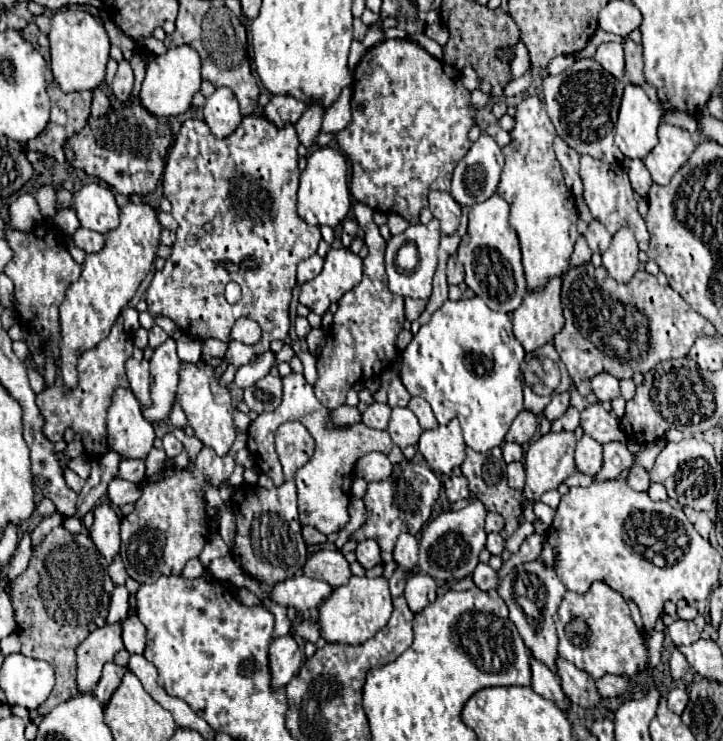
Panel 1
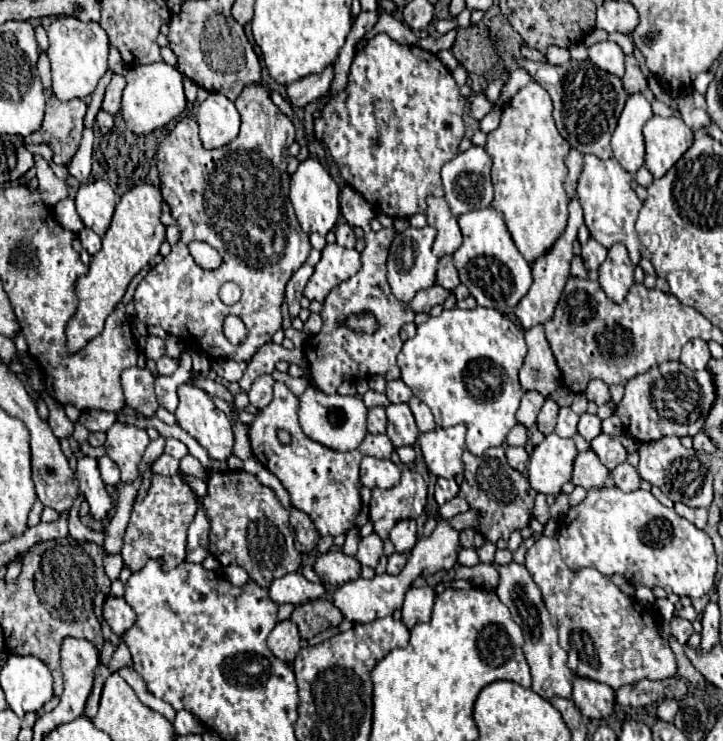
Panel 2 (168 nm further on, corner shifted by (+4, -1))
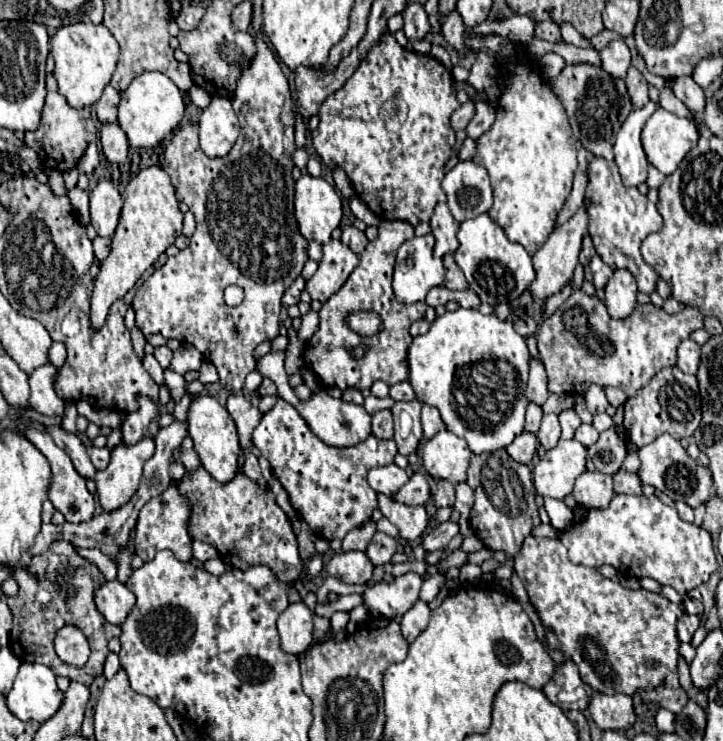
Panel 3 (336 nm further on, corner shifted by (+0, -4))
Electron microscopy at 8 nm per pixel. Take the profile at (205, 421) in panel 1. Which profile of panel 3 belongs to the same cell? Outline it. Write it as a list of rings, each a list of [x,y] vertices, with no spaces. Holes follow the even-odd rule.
[[[198,395],[192,399],[188,407],[188,435],[194,441],[194,449],[204,465],[204,469],[220,483],[228,483],[238,473],[238,455],[240,455],[240,443],[236,425],[226,411],[214,397],[210,395]]]

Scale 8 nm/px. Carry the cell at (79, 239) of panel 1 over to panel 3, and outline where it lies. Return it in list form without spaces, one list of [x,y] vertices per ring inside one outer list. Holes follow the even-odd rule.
[[[96,237],[94,241],[94,255],[98,261],[104,261],[110,253],[110,239],[108,237]]]

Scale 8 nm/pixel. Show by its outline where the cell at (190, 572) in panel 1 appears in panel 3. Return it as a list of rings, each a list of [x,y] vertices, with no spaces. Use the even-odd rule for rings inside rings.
[[[194,541],[194,559],[198,561],[208,561],[208,559],[214,559],[218,557],[218,551],[214,551],[214,547],[210,547],[208,543],[198,543]]]

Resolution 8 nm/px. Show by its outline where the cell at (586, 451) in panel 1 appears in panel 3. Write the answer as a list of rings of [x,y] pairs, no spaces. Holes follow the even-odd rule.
[[[584,471],[574,485],[574,497],[578,505],[586,509],[604,509],[614,497],[612,487],[614,475],[606,475],[602,471]]]

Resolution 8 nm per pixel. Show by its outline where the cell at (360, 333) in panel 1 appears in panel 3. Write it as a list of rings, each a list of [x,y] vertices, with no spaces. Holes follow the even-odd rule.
[[[382,221],[378,237],[372,243],[368,243],[366,249],[360,253],[360,265],[352,271],[352,275],[342,285],[342,289],[334,293],[326,303],[322,303],[322,309],[318,313],[320,329],[308,341],[308,347],[304,351],[304,361],[306,361],[306,367],[320,379],[324,387],[338,387],[342,391],[346,387],[356,387],[364,391],[364,389],[370,389],[376,379],[382,379],[388,385],[408,381],[406,351],[412,343],[408,329],[414,321],[424,317],[426,305],[424,303],[412,303],[412,305],[400,303],[392,293],[392,271],[394,271],[398,247],[410,237],[414,237],[414,227],[410,223]],[[360,309],[372,309],[380,313],[384,321],[384,331],[380,331],[380,335],[360,337],[346,327],[344,317]],[[358,345],[368,347],[364,357],[352,355],[352,349]]]

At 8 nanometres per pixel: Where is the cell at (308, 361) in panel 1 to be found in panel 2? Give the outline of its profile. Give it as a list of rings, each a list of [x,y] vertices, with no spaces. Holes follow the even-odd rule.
[[[268,342],[268,344],[264,344],[264,346],[252,356],[252,360],[250,360],[244,376],[242,376],[240,382],[238,382],[240,388],[242,388],[244,392],[248,392],[254,380],[258,380],[258,378],[264,376],[264,374],[272,374],[272,372],[274,372],[274,364],[276,364],[278,360],[286,360],[286,362],[290,362],[290,364],[300,364],[300,366],[306,370],[306,360],[304,360],[304,356],[302,356],[300,350],[286,350],[286,348],[280,346],[280,344]]]

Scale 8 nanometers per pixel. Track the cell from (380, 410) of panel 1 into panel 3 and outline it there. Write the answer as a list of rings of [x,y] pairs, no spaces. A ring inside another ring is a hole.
[[[378,411],[372,415],[372,435],[378,439],[392,439],[392,413]]]

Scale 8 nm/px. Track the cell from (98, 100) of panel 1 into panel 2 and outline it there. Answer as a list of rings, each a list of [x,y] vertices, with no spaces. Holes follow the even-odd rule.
[[[100,110],[100,112],[98,112],[98,116],[96,116],[96,126],[100,128],[100,132],[102,132],[102,134],[110,134],[110,132],[112,132],[112,128],[114,128],[114,118],[112,118],[108,112]]]

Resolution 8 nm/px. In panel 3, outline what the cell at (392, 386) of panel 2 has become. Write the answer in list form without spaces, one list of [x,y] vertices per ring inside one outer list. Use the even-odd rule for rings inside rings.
[[[404,381],[404,383],[396,383],[390,387],[390,397],[394,401],[412,401],[416,395],[414,395],[412,385],[408,381]]]

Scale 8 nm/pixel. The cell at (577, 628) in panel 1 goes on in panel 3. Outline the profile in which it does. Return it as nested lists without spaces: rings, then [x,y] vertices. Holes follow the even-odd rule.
[[[528,535],[520,553],[514,557],[514,569],[524,581],[524,589],[528,591],[528,597],[536,607],[544,627],[554,629],[562,651],[578,665],[582,681],[588,683],[594,691],[606,695],[634,695],[638,689],[658,687],[668,673],[676,673],[676,663],[680,657],[676,621],[682,615],[678,605],[672,605],[662,595],[650,593],[646,589],[626,589],[620,583],[602,577],[600,571],[592,567],[570,563],[566,547],[560,543],[560,539]]]

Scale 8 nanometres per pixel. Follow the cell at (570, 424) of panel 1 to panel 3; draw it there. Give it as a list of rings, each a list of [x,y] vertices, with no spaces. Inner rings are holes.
[[[566,409],[560,415],[560,425],[562,425],[562,439],[572,439],[574,431],[580,427],[580,417],[574,413],[574,409]]]

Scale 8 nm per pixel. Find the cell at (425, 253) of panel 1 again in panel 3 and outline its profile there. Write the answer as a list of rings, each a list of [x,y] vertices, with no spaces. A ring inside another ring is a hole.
[[[430,233],[424,237],[412,237],[398,249],[392,289],[400,303],[424,301],[428,289],[444,283],[444,263],[432,255],[432,249],[434,235]]]

